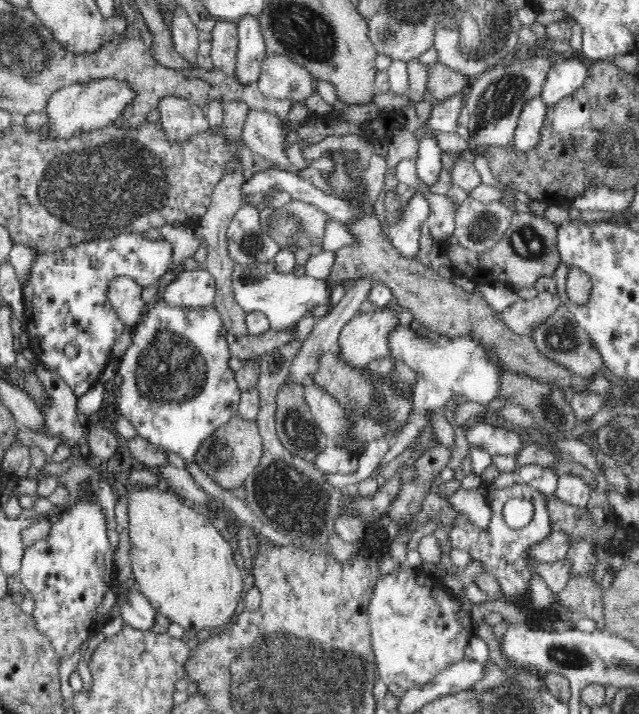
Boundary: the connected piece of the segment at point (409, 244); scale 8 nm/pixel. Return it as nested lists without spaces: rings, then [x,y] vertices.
[[[415,189],[408,204],[401,208],[401,219],[395,222],[395,226],[388,228],[388,239],[401,256],[416,260],[420,232],[422,232],[421,226],[426,224],[428,214],[430,214],[428,199],[418,189]]]

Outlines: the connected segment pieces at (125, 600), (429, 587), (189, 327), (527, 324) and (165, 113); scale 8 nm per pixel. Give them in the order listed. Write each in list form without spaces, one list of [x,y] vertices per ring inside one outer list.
[[[132,588],[126,594],[118,590],[115,601],[120,605],[120,616],[124,624],[144,632],[152,630],[157,612],[138,588]]]
[[[398,569],[391,574],[382,575],[374,586],[367,609],[370,623],[370,642],[374,651],[374,664],[387,690],[400,698],[412,687],[428,684],[436,675],[448,667],[464,660],[464,648],[468,640],[476,634],[476,622],[470,613],[462,609],[462,602],[454,595],[446,593],[444,586],[428,570]]]
[[[158,302],[136,327],[132,344],[121,356],[119,374],[122,376],[120,391],[111,399],[118,409],[118,416],[126,417],[142,436],[165,452],[174,452],[193,462],[201,444],[219,427],[237,414],[241,390],[238,389],[235,371],[228,368],[227,331],[219,314],[200,314],[202,308],[176,306]]]
[[[538,292],[533,300],[524,301],[520,298],[510,308],[496,314],[514,334],[532,338],[535,327],[556,312],[561,303],[559,294]]]
[[[175,95],[160,97],[159,128],[167,142],[182,143],[210,128],[205,108]]]

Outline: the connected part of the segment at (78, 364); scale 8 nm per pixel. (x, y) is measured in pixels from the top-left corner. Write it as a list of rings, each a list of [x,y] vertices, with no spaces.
[[[122,232],[80,241],[80,244],[68,246],[58,253],[47,253],[44,260],[40,254],[32,266],[31,278],[23,289],[26,316],[24,331],[28,334],[29,348],[38,358],[38,362],[60,376],[77,398],[82,397],[98,382],[100,372],[112,359],[110,348],[116,344],[116,338],[125,330],[124,322],[107,298],[112,280],[118,276],[126,276],[134,284],[146,289],[158,284],[169,270],[172,256],[174,256],[174,249],[165,238],[150,240],[144,234],[140,235],[136,232]]]

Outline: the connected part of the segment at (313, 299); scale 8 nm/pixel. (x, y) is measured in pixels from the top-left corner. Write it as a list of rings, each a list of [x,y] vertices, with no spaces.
[[[271,258],[266,263],[250,266],[235,264],[231,280],[236,303],[245,313],[262,312],[270,322],[271,329],[276,331],[288,329],[288,326],[292,326],[292,324],[296,325],[304,314],[310,312],[310,308],[312,308],[314,316],[324,316],[328,310],[328,304],[330,304],[329,286],[326,281],[308,278],[308,276],[298,278],[294,274],[282,275],[276,270],[275,258]]]

